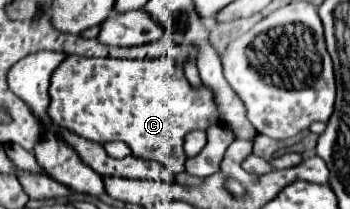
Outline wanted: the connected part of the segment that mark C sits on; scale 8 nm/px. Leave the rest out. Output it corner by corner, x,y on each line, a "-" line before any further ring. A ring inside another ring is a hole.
67,56
67,60
53,72
49,96
51,96
49,116
57,126
97,144
121,140
131,148
135,158
157,160
173,174
185,170
187,156
183,152
183,138
193,130
207,130
209,126
221,122
211,88
205,84
197,88
191,86
183,74
183,68
175,64
173,56
163,56
153,60

